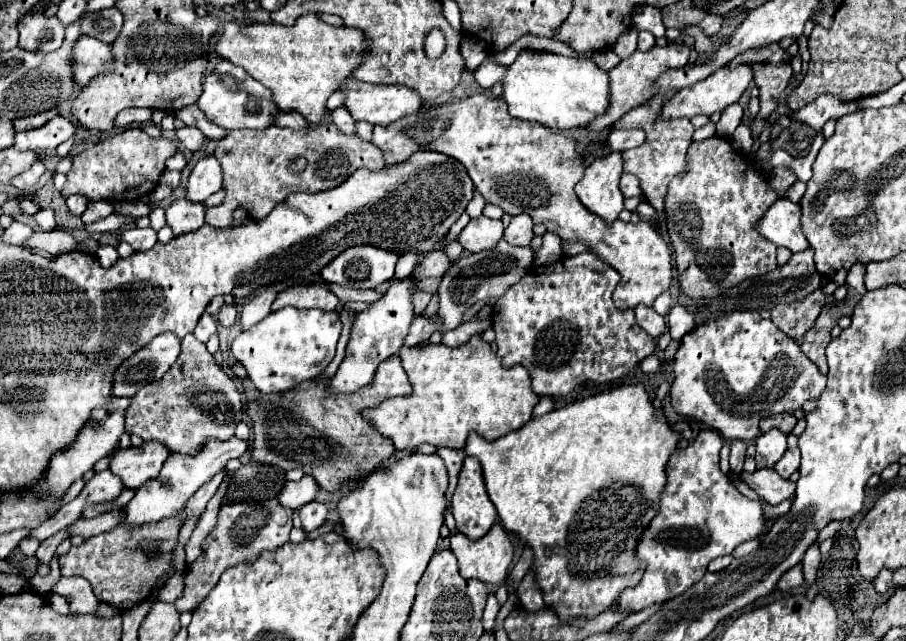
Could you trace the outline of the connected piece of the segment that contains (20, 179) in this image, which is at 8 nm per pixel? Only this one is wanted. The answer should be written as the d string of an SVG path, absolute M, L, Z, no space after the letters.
M36 159L30 169L26 169L24 173L20 173L20 175L16 175L16 177L12 177L10 183L12 183L16 189L28 189L28 187L32 187L32 185L40 179L40 175L42 175L44 171L46 171L46 167L44 167L42 159Z

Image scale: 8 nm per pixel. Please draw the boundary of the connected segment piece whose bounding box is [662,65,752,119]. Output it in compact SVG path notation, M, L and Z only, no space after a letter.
M738 65L736 69L730 69L730 67L722 67L718 71L714 71L708 79L704 81L698 81L694 83L692 87L684 87L680 89L666 105L664 105L664 111L662 111L662 117L668 117L668 119L676 119L676 117L688 117L692 119L694 115L712 115L716 111L724 111L728 105L736 103L744 91L750 87L752 83L752 69L748 65Z

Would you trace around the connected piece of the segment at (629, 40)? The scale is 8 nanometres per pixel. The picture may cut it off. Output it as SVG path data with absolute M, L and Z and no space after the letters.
M632 27L632 29L624 31L624 33L616 39L612 51L614 51L620 59L628 59L628 57L636 51L636 43L638 43L638 31Z

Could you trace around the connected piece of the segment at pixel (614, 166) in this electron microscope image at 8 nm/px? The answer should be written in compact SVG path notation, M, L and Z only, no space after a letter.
M608 153L606 157L598 157L596 161L592 161L586 167L586 173L582 177L582 181L576 185L576 195L580 199L580 203L596 213L598 217L602 217L606 223L612 223L618 219L618 213L624 209L624 195L618 187L620 183L620 175L624 173L624 165L622 165L622 155L620 153Z

